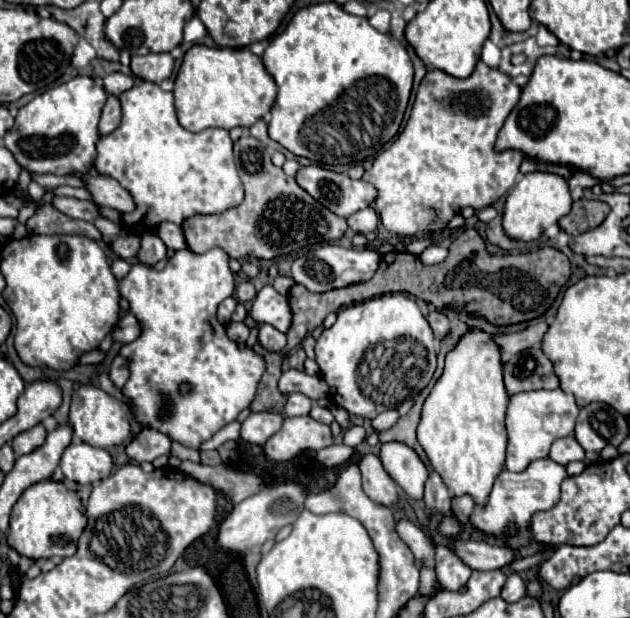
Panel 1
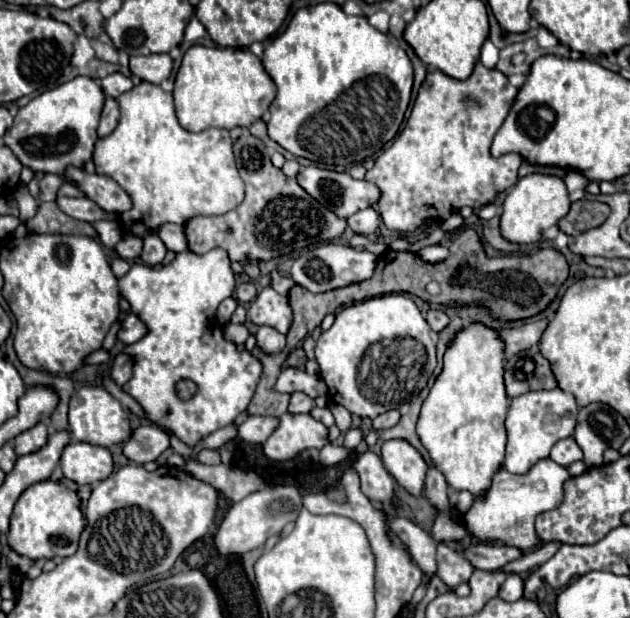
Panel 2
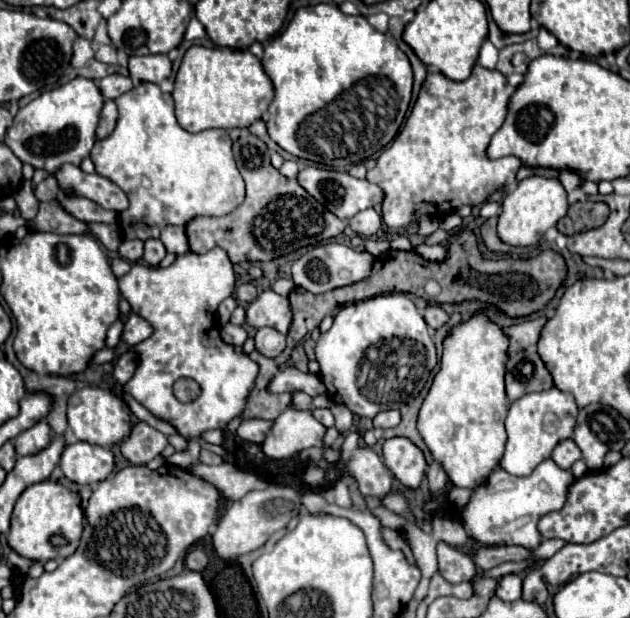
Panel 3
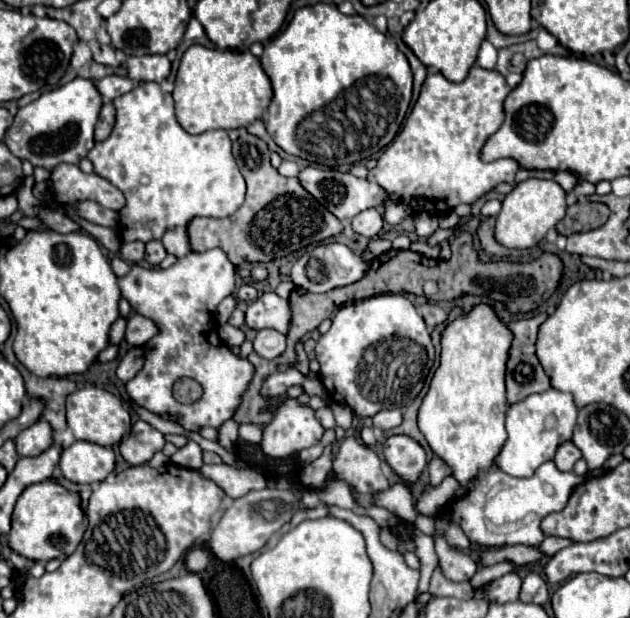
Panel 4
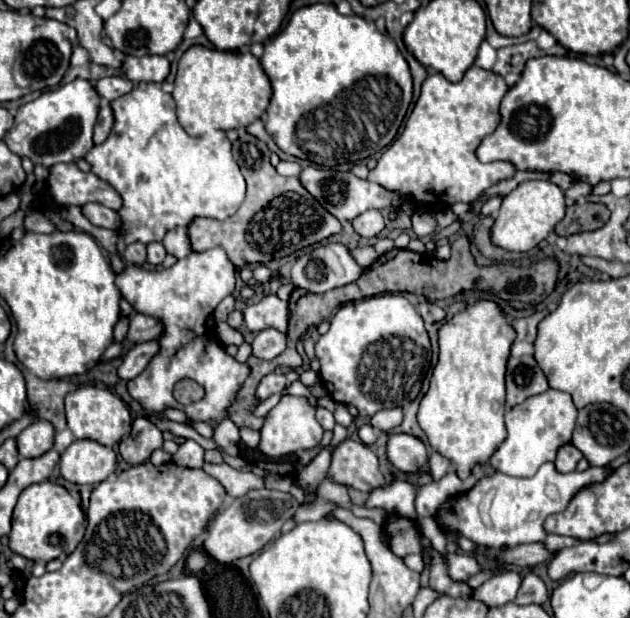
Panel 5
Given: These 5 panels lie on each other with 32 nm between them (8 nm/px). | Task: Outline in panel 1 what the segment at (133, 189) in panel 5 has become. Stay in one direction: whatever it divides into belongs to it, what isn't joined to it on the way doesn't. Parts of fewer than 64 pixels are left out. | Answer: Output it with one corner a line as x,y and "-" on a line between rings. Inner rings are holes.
142,82
142,84
136,84
132,86
128,92
124,92
124,96
120,96
120,104
122,104
122,122
120,126
108,134
108,136
102,136
98,142
96,142
96,160
94,160
94,166
96,166
96,172
98,174
106,174
114,180
120,182
122,188
126,188
132,198
134,198
134,204
136,208
128,214
122,214
122,226
130,232
136,232
136,234
142,234
144,230
156,230
158,224
162,222
176,222
176,224
182,224
186,218
190,216
196,216
196,214
222,214
234,206
238,206
242,200
244,200
244,186
242,186
242,180
238,176
238,170
236,170
236,164
234,164
234,154
232,154
232,140
230,140
230,134
228,130
222,130
222,128
206,128
202,132
188,132
186,128
182,128
176,120
176,112
174,112
174,96
172,92
164,92
158,84
154,82

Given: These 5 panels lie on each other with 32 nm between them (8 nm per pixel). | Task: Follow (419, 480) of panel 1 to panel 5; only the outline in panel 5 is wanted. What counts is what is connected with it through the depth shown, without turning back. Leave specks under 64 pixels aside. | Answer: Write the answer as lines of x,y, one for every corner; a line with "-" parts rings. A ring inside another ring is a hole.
392,434
388,440
388,458
396,470
412,474
426,466
428,452
420,438
412,434

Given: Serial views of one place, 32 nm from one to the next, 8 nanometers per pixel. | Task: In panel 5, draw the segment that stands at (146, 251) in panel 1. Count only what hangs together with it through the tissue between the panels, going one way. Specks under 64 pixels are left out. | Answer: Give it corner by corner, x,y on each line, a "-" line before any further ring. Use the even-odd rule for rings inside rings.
160,242
148,244
148,262
150,262
152,266
160,266
160,264
164,262
164,258
166,258
166,248
164,248
164,244
160,244

